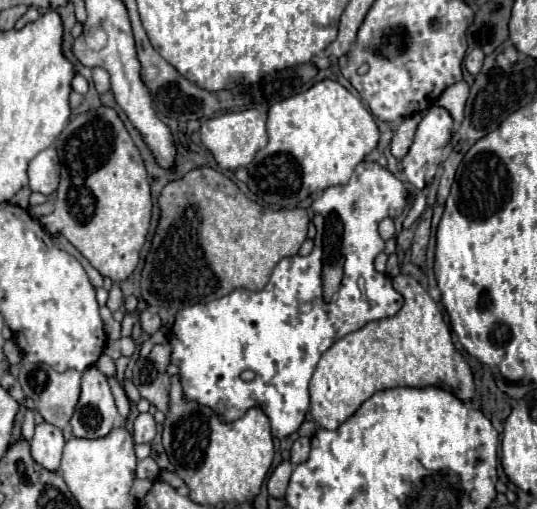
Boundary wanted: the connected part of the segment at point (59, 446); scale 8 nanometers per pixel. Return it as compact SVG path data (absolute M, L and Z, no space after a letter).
M43 421L41 425L35 427L35 435L31 439L31 455L45 469L57 471L63 455L63 445L65 445L63 431Z

